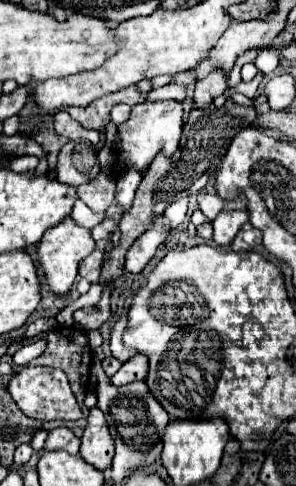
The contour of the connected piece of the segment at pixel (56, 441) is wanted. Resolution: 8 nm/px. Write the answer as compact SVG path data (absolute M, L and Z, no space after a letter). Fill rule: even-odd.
M57 427L57 429L49 431L49 437L47 437L45 447L43 447L43 451L59 451L59 449L63 449L71 455L79 453L79 439L67 427Z

